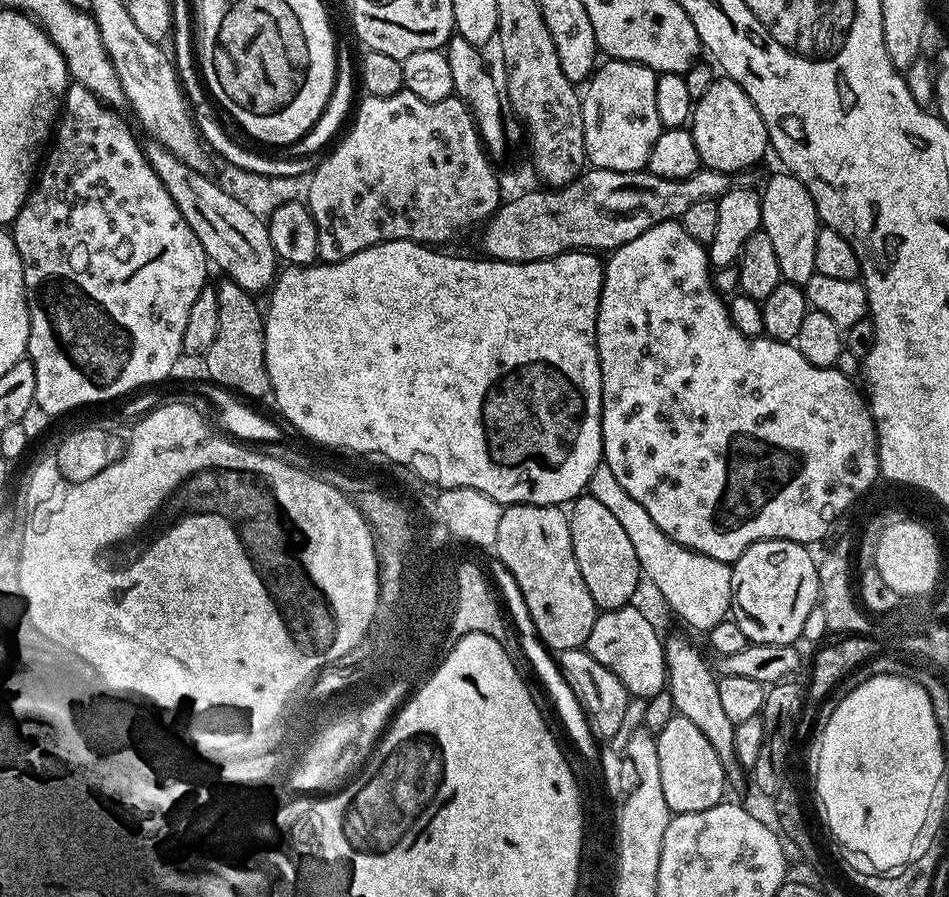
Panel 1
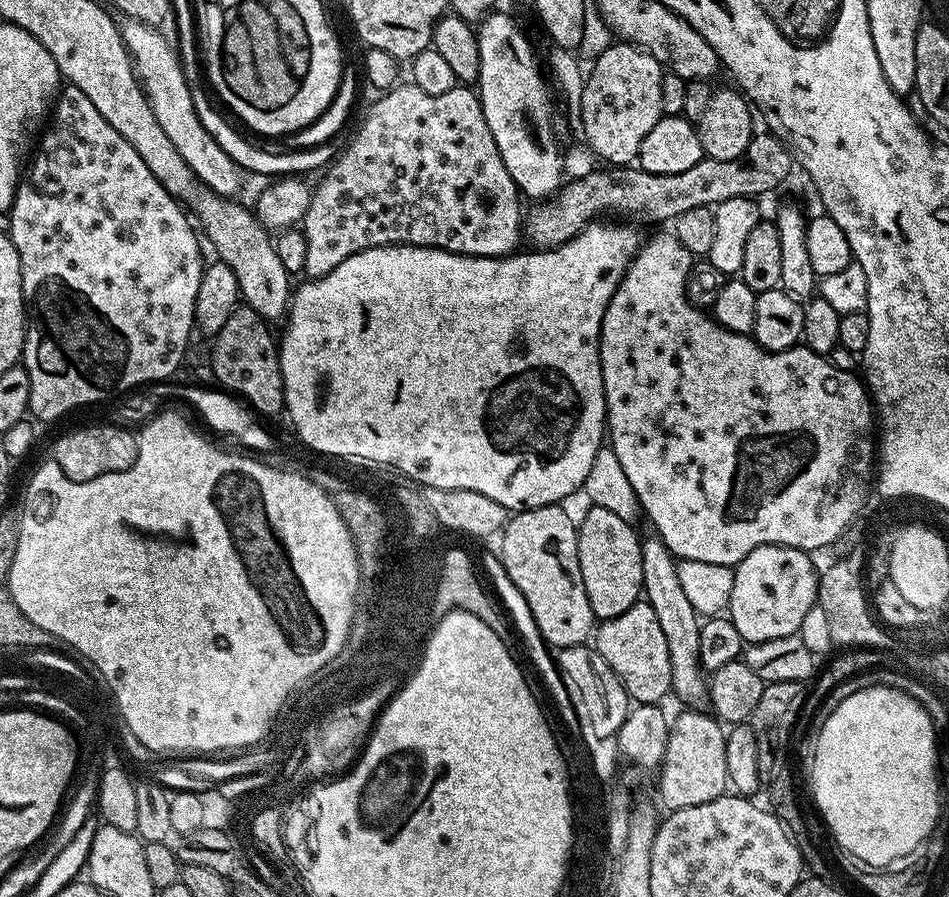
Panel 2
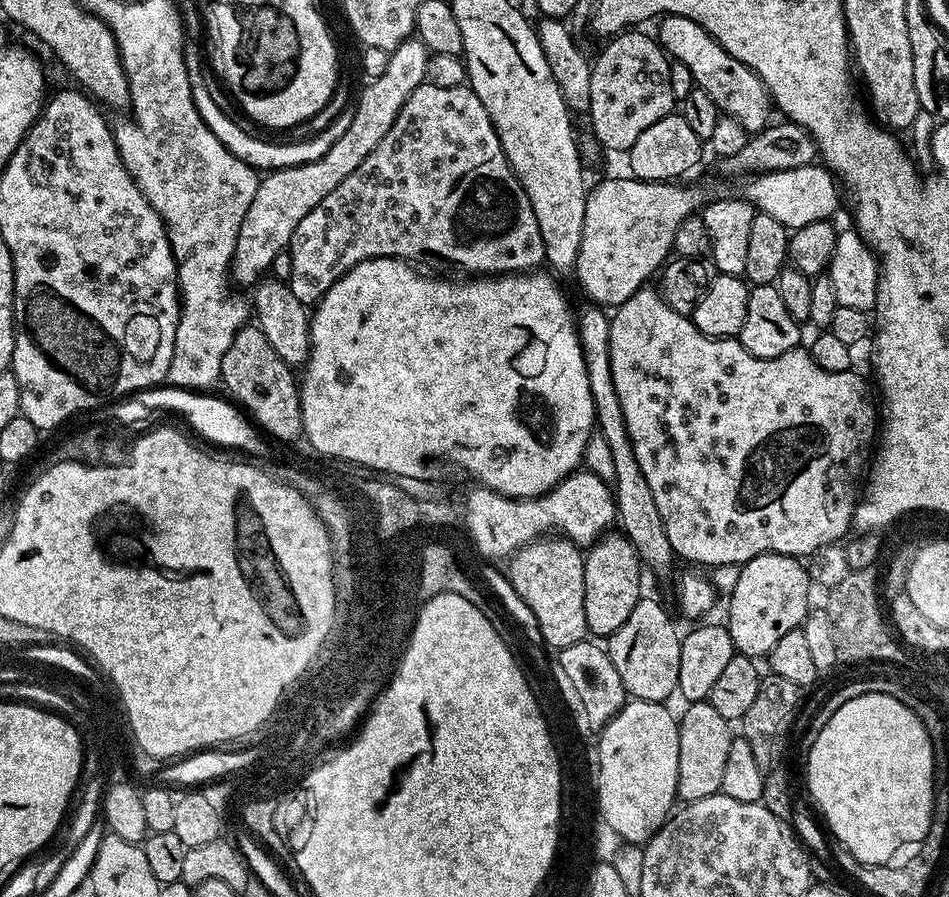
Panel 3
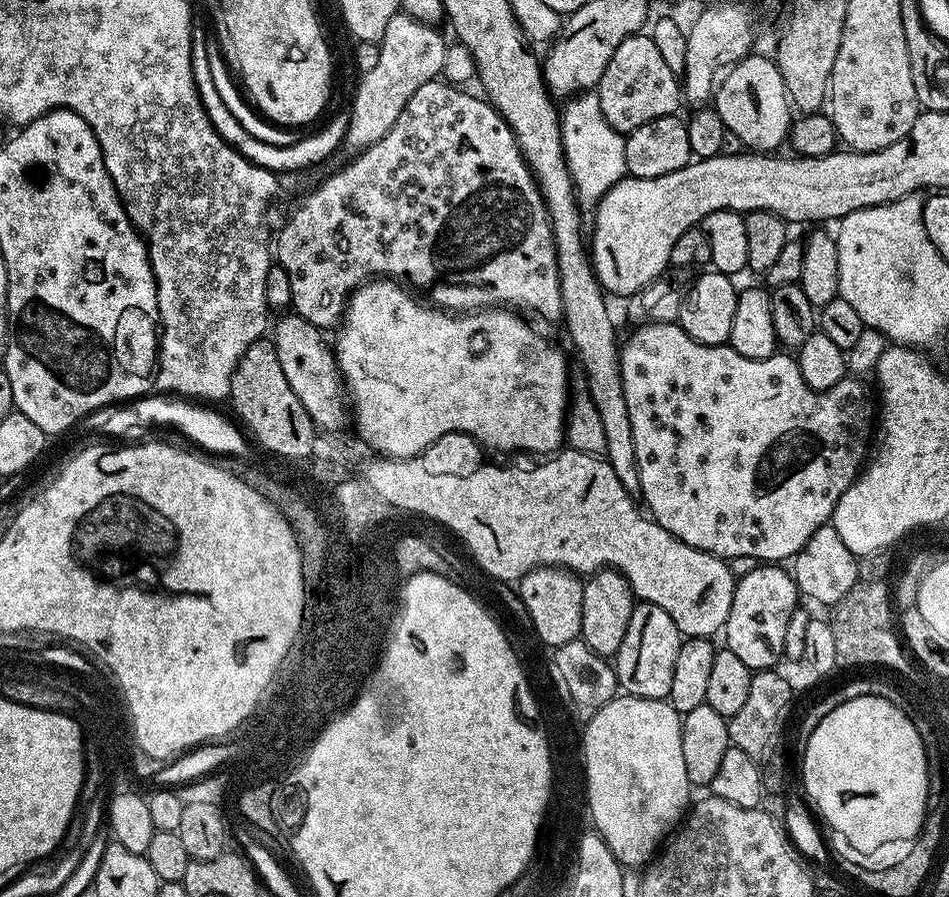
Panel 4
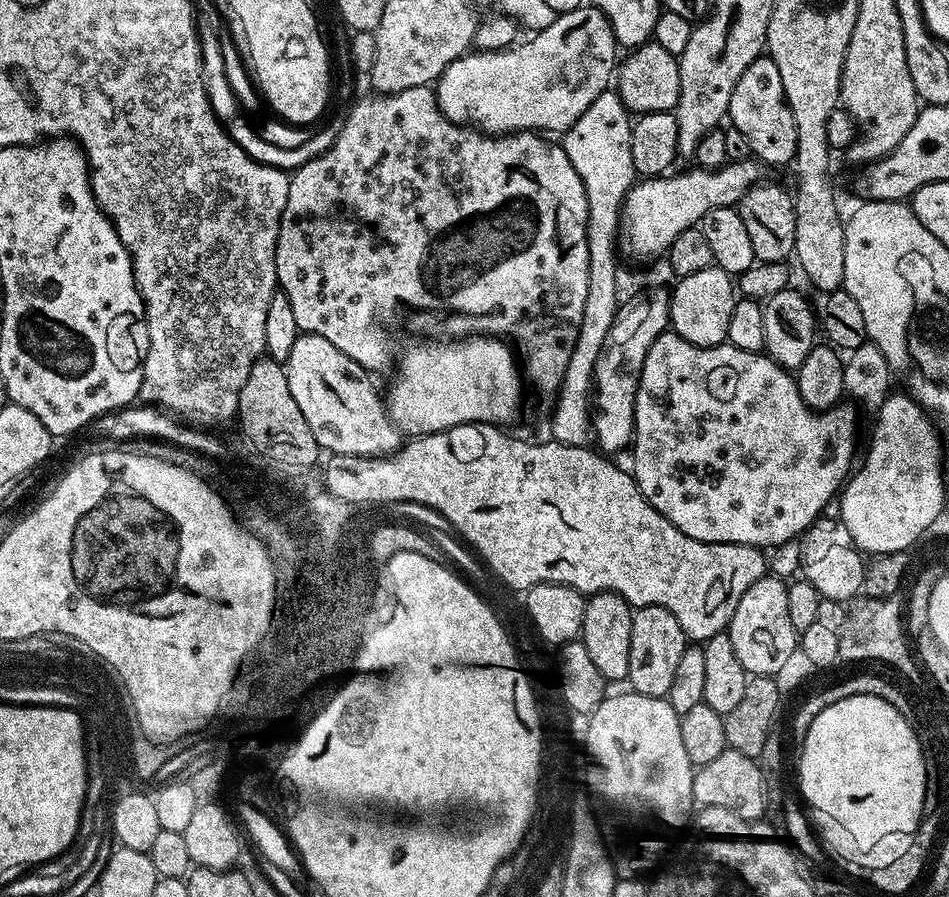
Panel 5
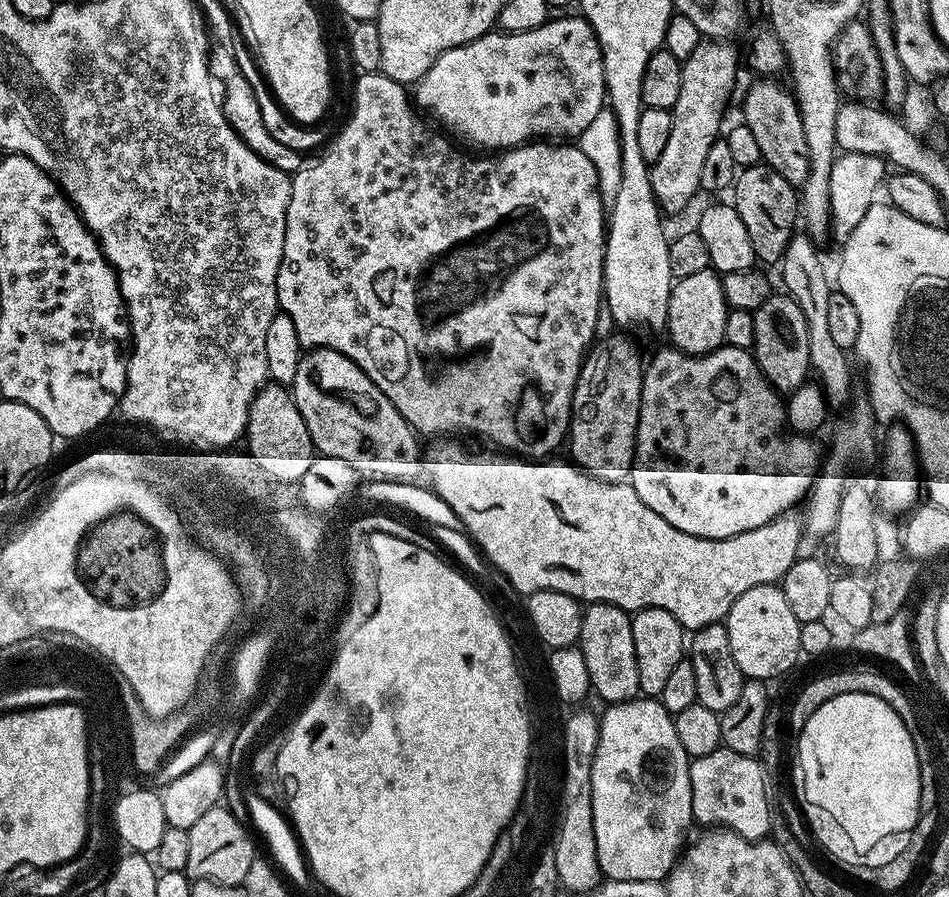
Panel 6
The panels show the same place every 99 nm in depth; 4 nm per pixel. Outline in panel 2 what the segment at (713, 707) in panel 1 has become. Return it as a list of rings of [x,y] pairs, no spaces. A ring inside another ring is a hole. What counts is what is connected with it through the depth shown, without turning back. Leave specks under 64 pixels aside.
[[[658,538],[641,539],[642,578],[644,579],[643,599],[654,610],[658,623],[662,625],[662,634],[666,634],[666,646],[670,650],[670,666],[672,667],[672,692],[680,700],[703,701],[708,695],[709,677],[700,667],[698,654],[698,634],[701,617],[690,606],[686,593],[682,590],[676,569],[678,560],[672,551]]]

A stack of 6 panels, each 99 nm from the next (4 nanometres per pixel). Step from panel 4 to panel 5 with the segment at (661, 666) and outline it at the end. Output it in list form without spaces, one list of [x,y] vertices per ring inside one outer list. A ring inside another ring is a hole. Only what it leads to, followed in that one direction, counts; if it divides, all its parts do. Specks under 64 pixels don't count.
[[[646,606],[632,613],[630,630],[630,670],[627,683],[631,691],[647,696],[667,697],[670,682],[674,682],[674,670],[682,658],[686,647],[686,637],[678,618],[662,606]]]

